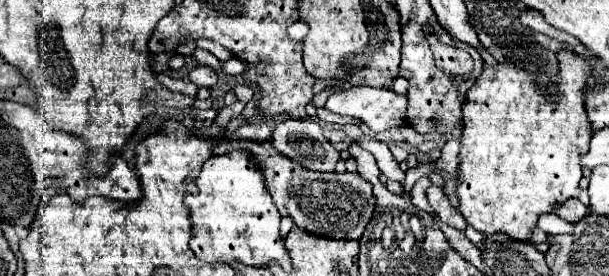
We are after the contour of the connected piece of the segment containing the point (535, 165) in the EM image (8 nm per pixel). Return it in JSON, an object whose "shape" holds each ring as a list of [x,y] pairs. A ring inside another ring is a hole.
{"shape":[[[559,49],[557,51],[557,59],[559,59],[559,81],[557,81],[557,95],[545,95],[541,93],[541,87],[537,87],[537,83],[533,83],[533,75],[529,75],[529,71],[521,71],[521,63],[513,61],[511,57],[505,57],[505,61],[497,63],[495,67],[491,65],[483,65],[483,73],[477,77],[475,85],[467,91],[465,97],[465,107],[463,107],[463,139],[461,139],[461,153],[459,153],[459,179],[461,185],[457,187],[457,197],[461,201],[459,211],[463,213],[463,217],[467,219],[469,225],[473,225],[477,231],[491,235],[495,231],[503,231],[507,233],[511,239],[519,239],[519,241],[531,241],[531,229],[537,225],[537,217],[541,213],[551,213],[551,203],[555,201],[565,201],[569,197],[577,197],[579,195],[579,181],[583,177],[581,173],[581,163],[579,163],[579,155],[585,153],[589,149],[589,139],[591,139],[591,123],[585,115],[585,89],[587,89],[587,81],[593,75],[593,67],[591,63],[577,55],[575,51],[567,51],[567,49]]]}

